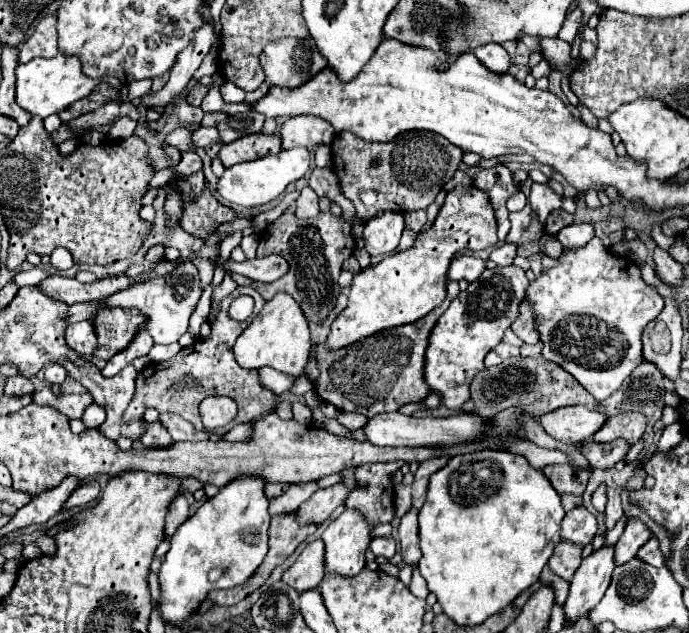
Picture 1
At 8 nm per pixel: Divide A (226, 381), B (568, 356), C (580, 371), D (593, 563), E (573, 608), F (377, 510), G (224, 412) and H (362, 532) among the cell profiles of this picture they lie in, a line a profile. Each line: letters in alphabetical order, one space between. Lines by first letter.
A
B C
D E
F
G
H

